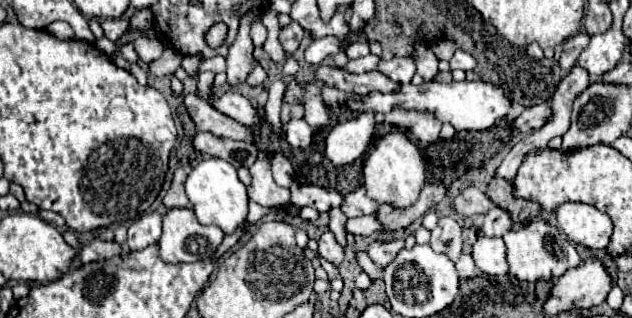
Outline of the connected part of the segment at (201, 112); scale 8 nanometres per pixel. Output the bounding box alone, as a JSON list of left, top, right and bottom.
[183,95,255,143]

